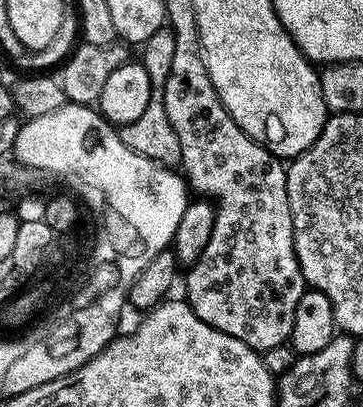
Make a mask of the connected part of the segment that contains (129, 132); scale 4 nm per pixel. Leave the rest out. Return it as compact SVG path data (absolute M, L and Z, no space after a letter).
M163 27L152 35L141 46L140 63L144 71L148 71L148 79L152 82L152 96L148 99L148 107L144 115L136 119L136 123L128 123L118 129L124 147L144 155L155 161L157 165L178 167L182 164L180 155L180 139L176 139L176 131L172 131L172 123L168 123L168 111L164 111L164 87L168 83L168 71L172 71L172 55L176 51L176 39L169 27Z

